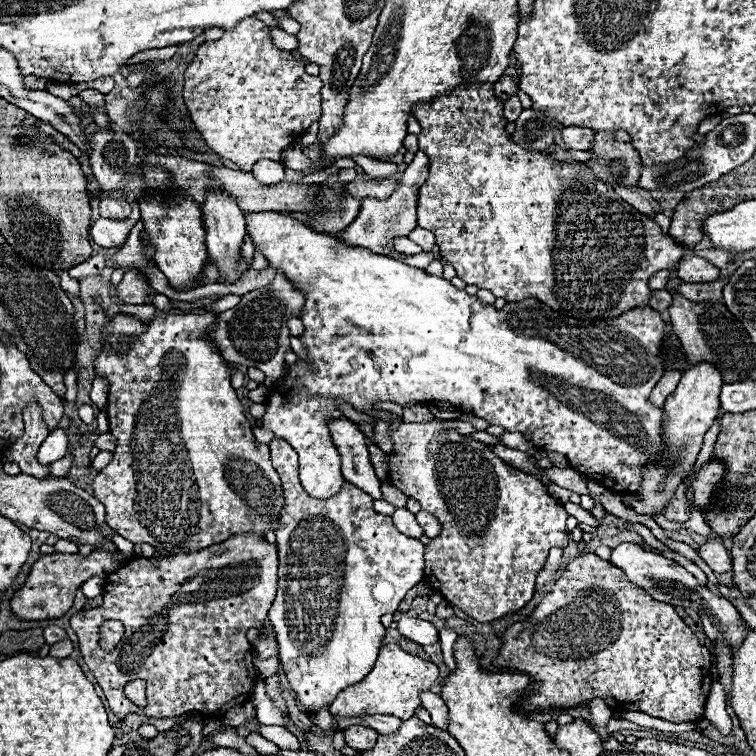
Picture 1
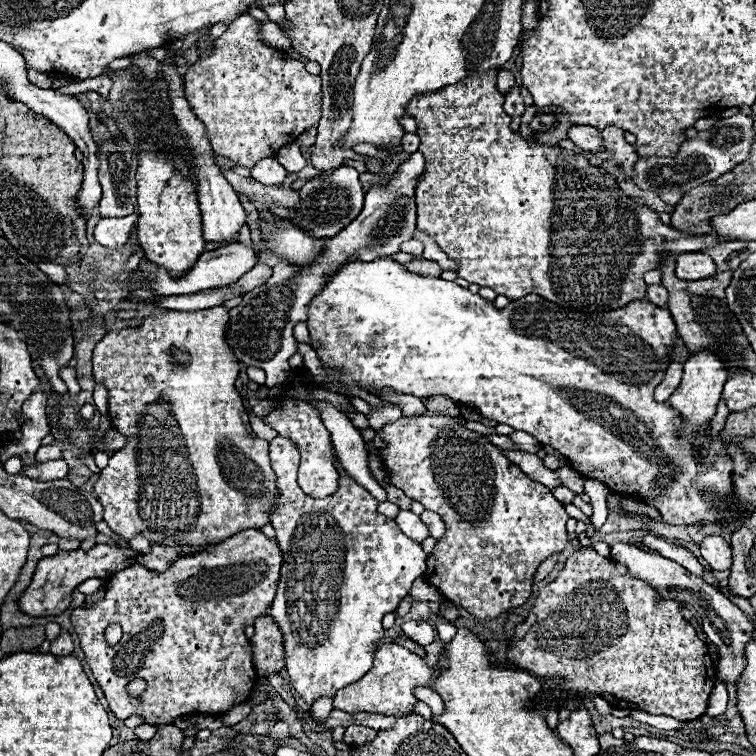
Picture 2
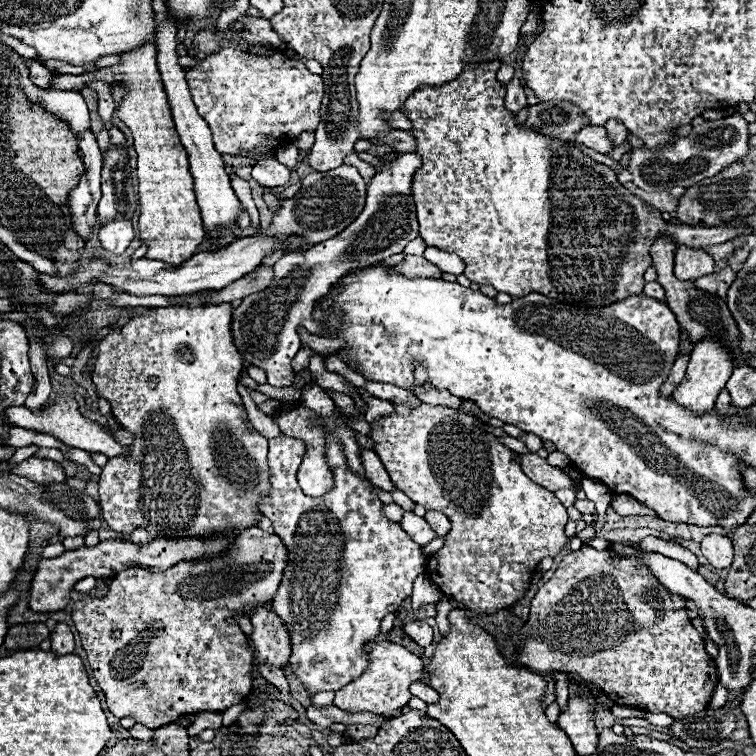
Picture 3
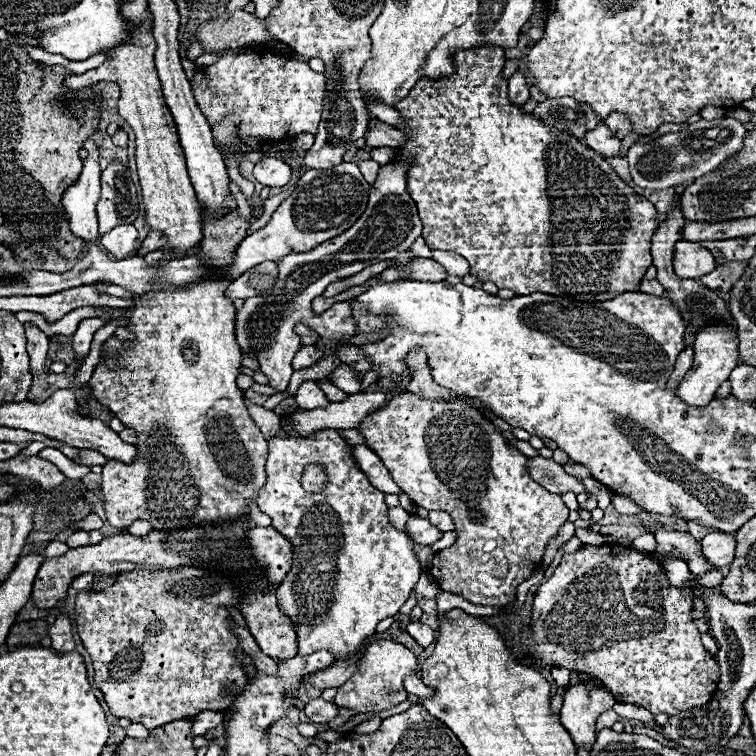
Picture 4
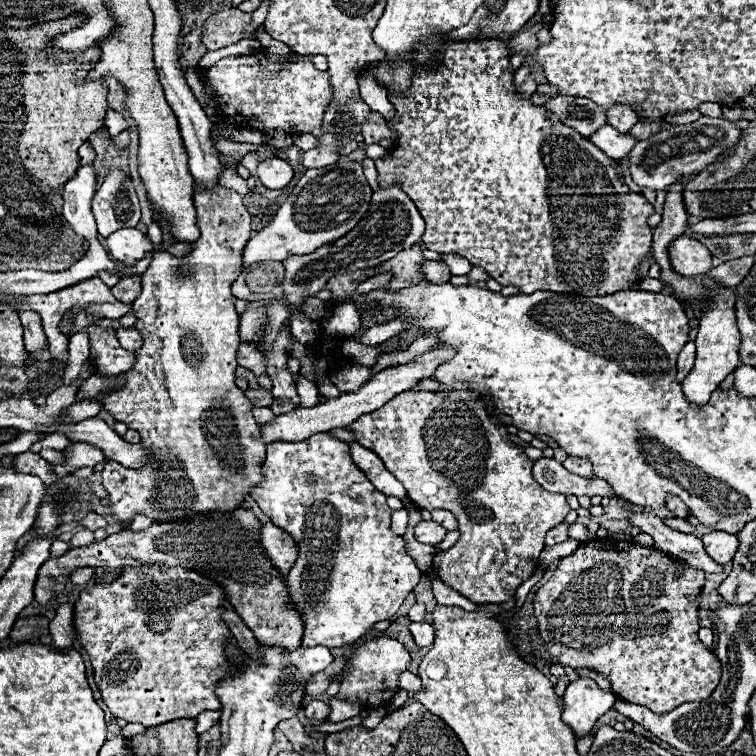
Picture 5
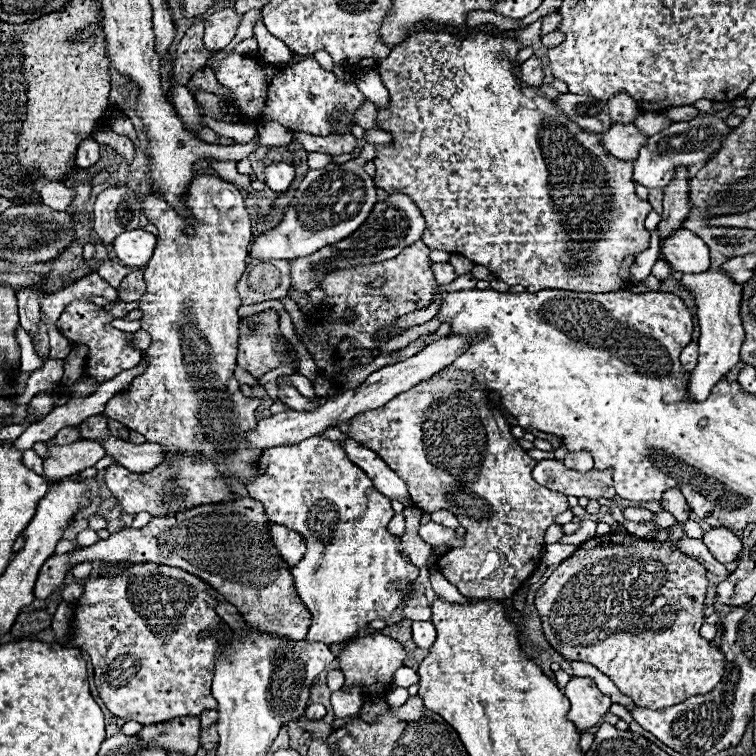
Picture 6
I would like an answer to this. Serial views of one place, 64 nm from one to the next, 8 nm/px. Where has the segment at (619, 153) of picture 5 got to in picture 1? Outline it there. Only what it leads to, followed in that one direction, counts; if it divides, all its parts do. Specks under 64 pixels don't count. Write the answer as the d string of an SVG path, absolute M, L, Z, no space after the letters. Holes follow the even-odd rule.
M564 128L562 138L570 150L590 150L596 132L590 128Z

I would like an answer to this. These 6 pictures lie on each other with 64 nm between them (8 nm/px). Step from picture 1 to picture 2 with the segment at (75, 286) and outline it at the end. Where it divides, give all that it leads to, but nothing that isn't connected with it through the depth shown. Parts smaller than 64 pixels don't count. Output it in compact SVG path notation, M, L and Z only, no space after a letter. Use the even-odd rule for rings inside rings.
M39 262L37 266L51 278L52 282L58 285L68 285L68 276L64 267L50 262Z

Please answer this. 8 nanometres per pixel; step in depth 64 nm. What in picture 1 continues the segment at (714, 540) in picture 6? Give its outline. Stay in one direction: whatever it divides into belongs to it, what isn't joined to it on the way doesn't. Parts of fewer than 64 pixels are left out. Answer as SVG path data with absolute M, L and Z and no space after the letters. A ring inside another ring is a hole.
M708 538L708 542L700 546L698 554L718 574L732 570L732 558L718 538Z

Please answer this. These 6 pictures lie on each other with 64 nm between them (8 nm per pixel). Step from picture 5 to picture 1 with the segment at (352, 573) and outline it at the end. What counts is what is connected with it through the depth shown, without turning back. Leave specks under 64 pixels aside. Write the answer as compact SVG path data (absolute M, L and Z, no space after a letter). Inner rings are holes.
M274 438L270 442L270 456L282 480L284 506L276 520L276 546L280 556L278 594L268 618L278 640L282 670L296 698L306 712L316 712L322 706L330 706L340 690L362 682L374 666L386 630L380 618L396 612L406 592L422 580L424 544L398 532L390 516L374 512L374 498L350 482L344 482L342 490L332 498L310 498L298 480L298 454L286 440Z

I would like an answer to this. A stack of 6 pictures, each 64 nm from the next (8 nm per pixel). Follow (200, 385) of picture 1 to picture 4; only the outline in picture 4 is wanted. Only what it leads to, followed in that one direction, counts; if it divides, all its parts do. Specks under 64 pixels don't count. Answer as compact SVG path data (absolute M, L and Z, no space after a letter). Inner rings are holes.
M206 278L202 282L194 282L184 288L162 288L162 290L154 290L154 292L148 290L140 298L136 298L136 304L134 304L132 316L130 316L130 324L128 324L128 330L136 334L136 342L130 348L124 348L124 344L118 338L110 338L106 342L108 350L116 350L122 368L108 370L104 364L98 364L88 386L92 390L92 396L100 404L108 406L108 410L112 412L114 418L118 418L126 428L132 428L138 434L138 442L136 442L138 456L136 456L134 464L122 464L118 460L108 460L102 470L104 508L106 508L108 522L116 528L128 528L138 518L148 520L152 524L152 528L184 528L190 524L210 524L210 522L218 522L218 520L234 520L242 514L248 514L248 504L250 504L250 500L254 500L254 492L258 492L258 488L262 488L262 484L266 484L266 472L264 472L264 464L266 464L266 456L268 456L266 438L258 430L254 420L250 418L246 404L244 404L242 390L236 386L242 352L240 352L240 348L236 344L236 336L234 336L236 310L234 310L232 300L226 296L228 284L230 284L230 280L224 280L224 278Z

